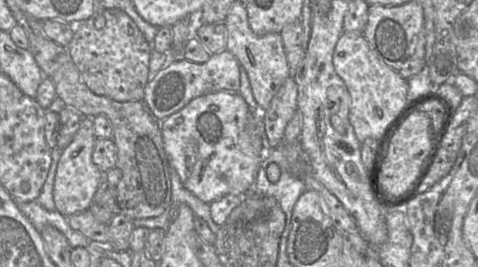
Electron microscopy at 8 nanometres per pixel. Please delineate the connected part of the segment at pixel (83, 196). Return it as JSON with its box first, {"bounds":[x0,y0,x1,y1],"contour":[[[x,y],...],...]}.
{"bounds":[53,117,104,216],"contour":[[[84,117],[72,142],[62,151],[55,175],[53,198],[56,210],[64,216],[87,211],[103,180],[104,173],[92,161],[96,139],[92,118]]]}

